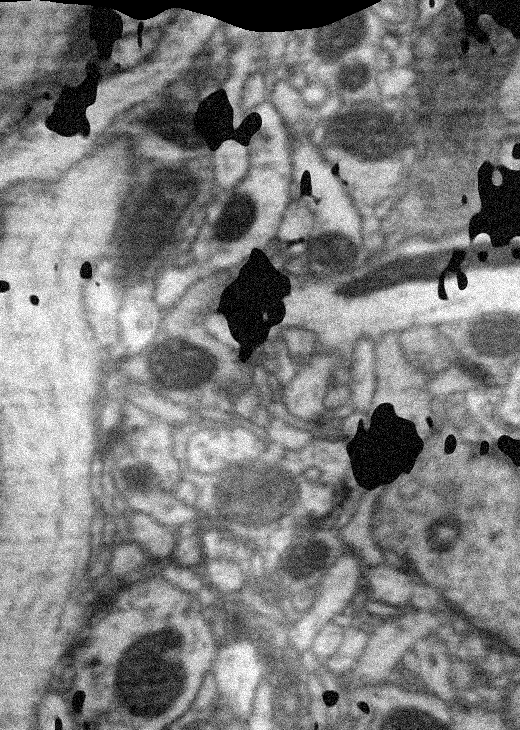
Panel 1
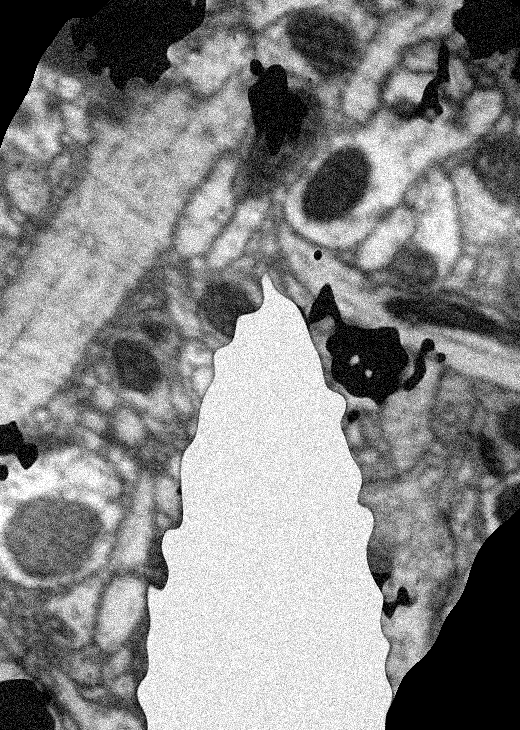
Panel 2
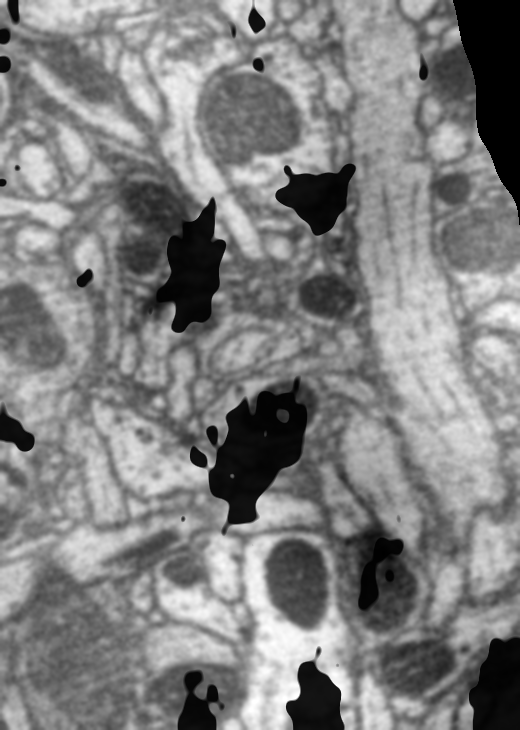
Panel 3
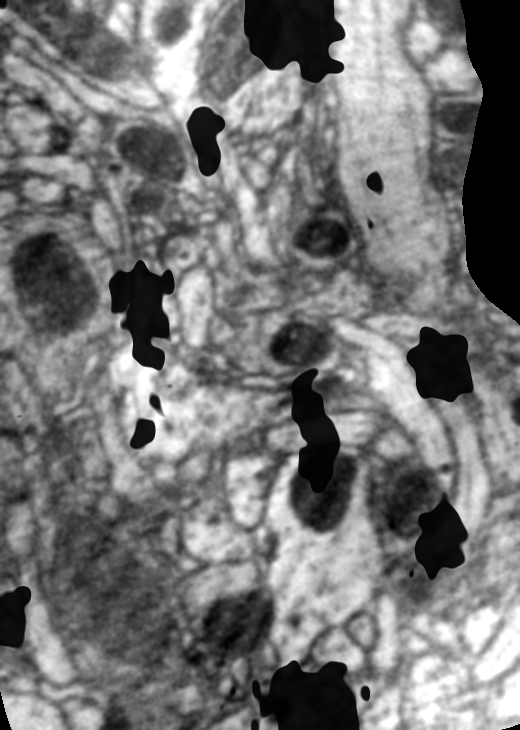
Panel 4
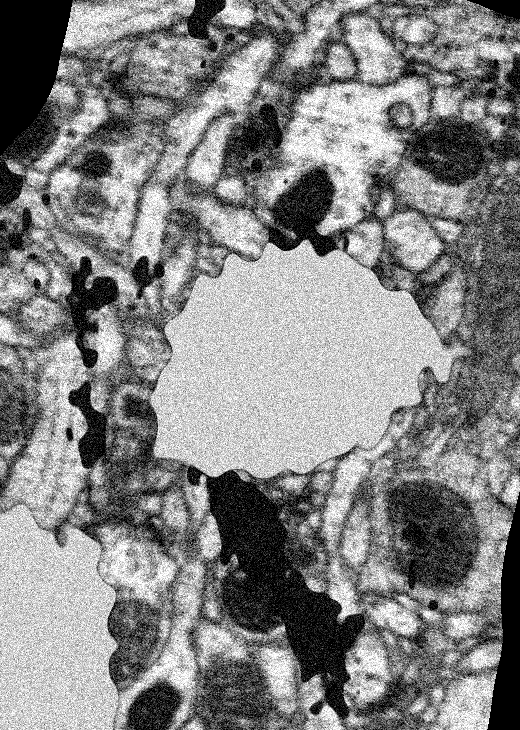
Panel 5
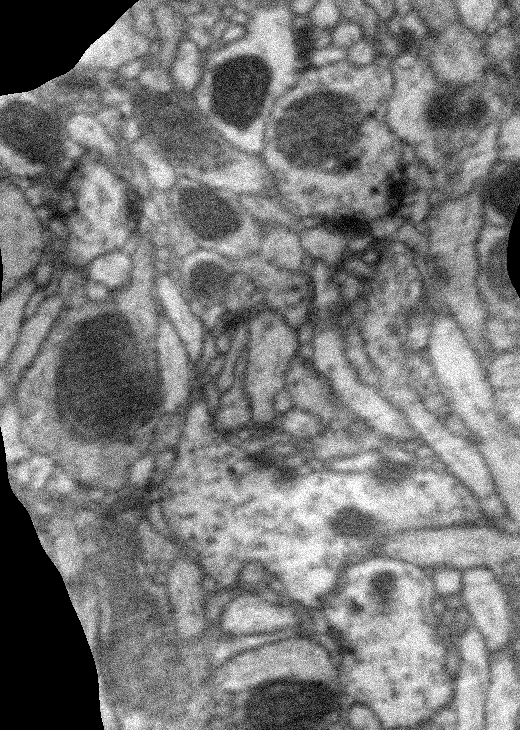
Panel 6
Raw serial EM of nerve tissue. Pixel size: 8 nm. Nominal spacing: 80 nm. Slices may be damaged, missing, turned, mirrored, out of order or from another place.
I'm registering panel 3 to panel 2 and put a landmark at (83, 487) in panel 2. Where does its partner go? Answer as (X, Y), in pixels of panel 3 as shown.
(271, 181)

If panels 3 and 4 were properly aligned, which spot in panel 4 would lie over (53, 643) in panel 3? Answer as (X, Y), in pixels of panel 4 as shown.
(91, 593)

